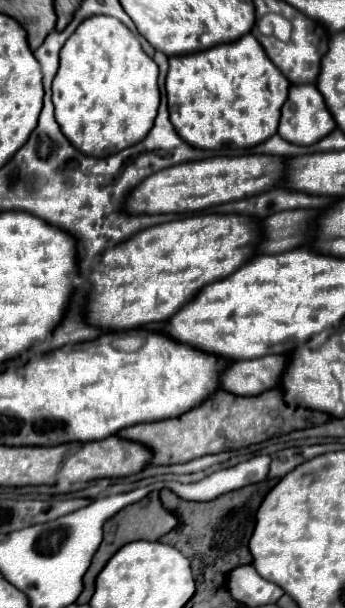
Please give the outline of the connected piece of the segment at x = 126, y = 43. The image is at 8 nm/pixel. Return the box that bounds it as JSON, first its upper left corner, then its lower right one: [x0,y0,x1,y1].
[53,16,159,156]

